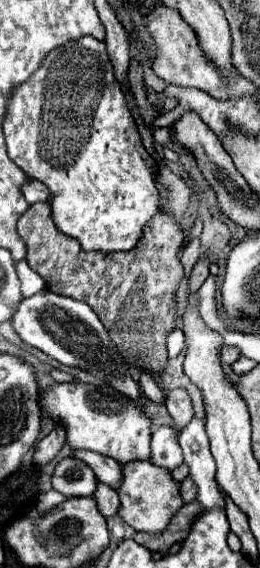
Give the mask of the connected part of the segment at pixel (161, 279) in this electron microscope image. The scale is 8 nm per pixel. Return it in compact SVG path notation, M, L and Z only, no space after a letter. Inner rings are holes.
M33 203L17 221L19 237L23 239L27 247L27 263L31 269L35 269L43 279L49 291L67 295L73 299L79 299L87 303L99 319L105 323L109 337L117 345L123 359L133 367L147 367L153 375L159 375L159 371L167 363L167 349L165 349L165 335L169 329L175 327L175 289L179 287L179 281L183 279L183 267L179 261L179 249L185 241L185 235L181 227L173 221L171 215L165 211L157 213L145 227L143 237L133 251L121 251L121 253L85 253L81 251L79 243L75 239L67 239L67 235L61 235L51 221L51 209L47 203Z

